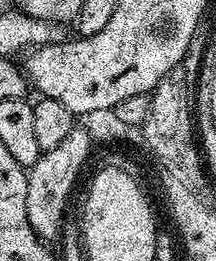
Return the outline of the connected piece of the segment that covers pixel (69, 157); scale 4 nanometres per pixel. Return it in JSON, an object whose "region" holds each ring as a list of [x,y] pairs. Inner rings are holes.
{"region":[[[76,127],[57,145],[56,149],[42,152],[38,161],[28,168],[26,216],[29,217],[30,227],[46,243],[54,242],[61,236],[63,217],[71,199],[69,197],[91,153],[91,148],[93,142],[88,132],[84,128]]]}

